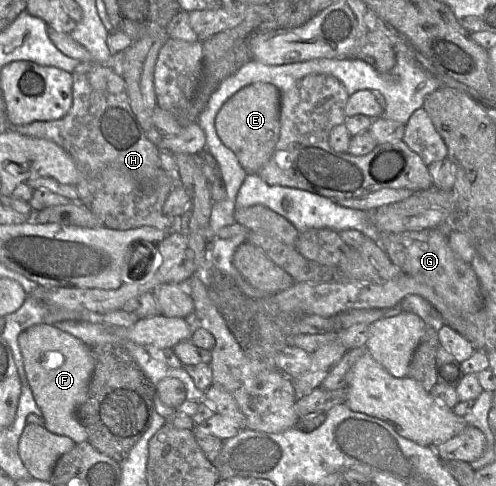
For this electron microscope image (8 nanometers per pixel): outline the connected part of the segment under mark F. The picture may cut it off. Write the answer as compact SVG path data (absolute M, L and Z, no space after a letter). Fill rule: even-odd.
M46 323L33 325L33 326L29 327L28 329L24 330L23 332L21 332L18 337L18 342L19 342L22 354L23 354L24 368L25 368L25 373L27 375L29 386L32 390L34 400L42 412L42 417L44 419L44 427L48 431L50 431L54 434L67 436L67 437L71 438L76 444L88 441L87 431L82 426L82 424L79 422L79 420L76 416L76 410L77 410L78 406L83 403L83 401L86 397L88 385L89 385L91 376L94 371L95 357L94 357L94 353L92 351L92 348L90 346L88 346L87 344L85 344L84 342L82 342L81 340L79 340L78 338L74 337L73 335L71 335L61 329L56 328L54 325L49 325Z

